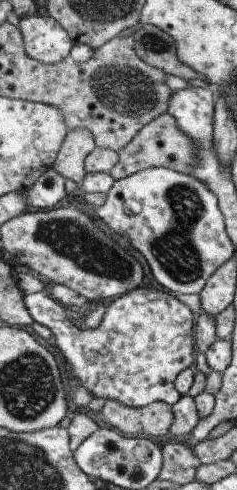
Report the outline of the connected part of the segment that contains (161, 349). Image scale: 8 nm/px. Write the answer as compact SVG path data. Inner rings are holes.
M145 285L106 302L105 313L101 323L95 329L80 330L65 317L65 307L58 304L45 290L22 297L25 309L31 315L32 321L41 324L55 338L55 345L63 354L63 359L71 369L71 375L91 397L117 401L127 407L144 407L151 403L165 403L173 406L181 395L175 391L173 381L186 368L194 365L193 351L193 317L191 311L179 303L173 295L168 295L159 289L149 289Z

